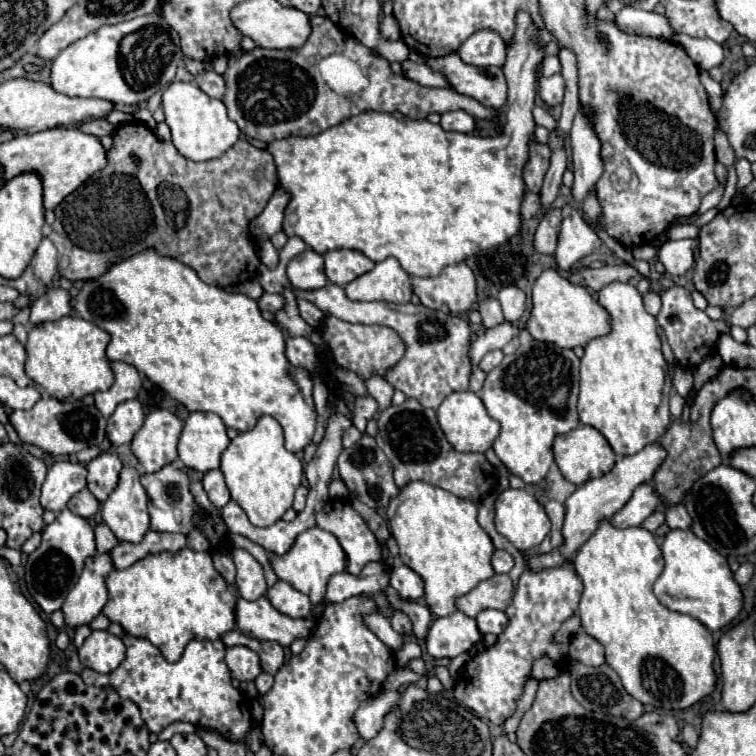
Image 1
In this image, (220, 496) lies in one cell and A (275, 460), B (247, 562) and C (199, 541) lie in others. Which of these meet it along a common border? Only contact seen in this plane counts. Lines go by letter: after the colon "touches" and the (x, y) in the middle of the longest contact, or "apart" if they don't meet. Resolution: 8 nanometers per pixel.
A: touches (226, 483)
B: apart
C: apart

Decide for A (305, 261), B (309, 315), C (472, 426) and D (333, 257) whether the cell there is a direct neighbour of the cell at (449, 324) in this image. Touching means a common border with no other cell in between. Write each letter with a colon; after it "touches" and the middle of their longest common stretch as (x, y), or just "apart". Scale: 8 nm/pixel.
A: touches (311, 289)
B: touches (312, 303)
C: touches (449, 395)
D: touches (335, 283)

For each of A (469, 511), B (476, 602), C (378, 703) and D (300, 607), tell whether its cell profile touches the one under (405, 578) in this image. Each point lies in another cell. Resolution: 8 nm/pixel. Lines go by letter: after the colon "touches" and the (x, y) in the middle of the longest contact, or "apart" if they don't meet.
A: touches (418, 575)
B: apart
C: apart
D: apart

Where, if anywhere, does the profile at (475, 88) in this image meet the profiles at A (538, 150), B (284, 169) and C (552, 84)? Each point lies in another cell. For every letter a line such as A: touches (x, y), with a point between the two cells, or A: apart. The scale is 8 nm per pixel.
A: apart
B: touches (507, 87)
C: apart

